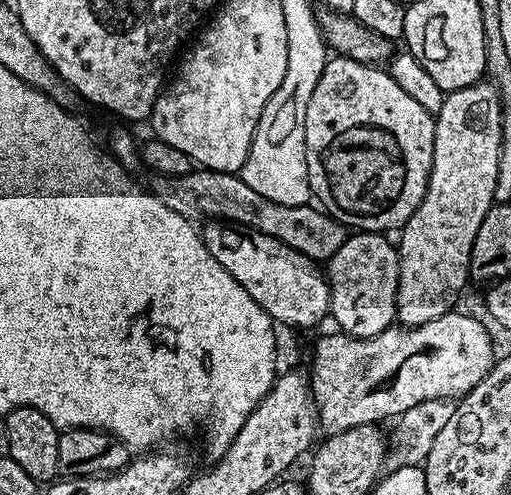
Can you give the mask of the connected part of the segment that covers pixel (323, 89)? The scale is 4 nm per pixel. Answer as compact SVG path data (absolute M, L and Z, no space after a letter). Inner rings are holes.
M342 56L328 57L325 68L321 72L321 80L317 80L317 88L313 88L313 96L309 96L309 108L305 108L305 160L307 161L307 179L311 185L314 201L328 214L348 228L359 232L392 232L398 231L417 212L421 200L427 191L427 181L431 175L433 164L433 144L435 143L435 120L433 115L425 112L417 100L410 96L393 80L386 69L377 66L366 66L352 58Z

